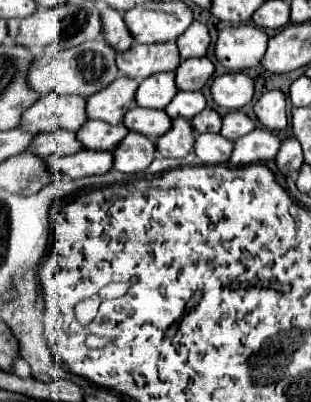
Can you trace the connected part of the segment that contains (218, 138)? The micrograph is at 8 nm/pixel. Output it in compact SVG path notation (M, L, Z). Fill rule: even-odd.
M202 133L194 143L194 153L206 165L228 163L234 151L234 141L228 141L220 133Z

